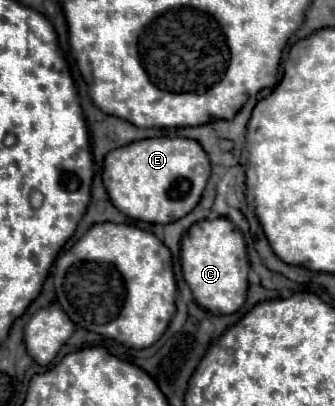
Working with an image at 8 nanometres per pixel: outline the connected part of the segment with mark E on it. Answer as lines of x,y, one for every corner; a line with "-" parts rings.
155,137
133,141
105,157
103,183
113,205
127,217
147,223
171,223
187,215
201,199
211,175
203,147
193,139

